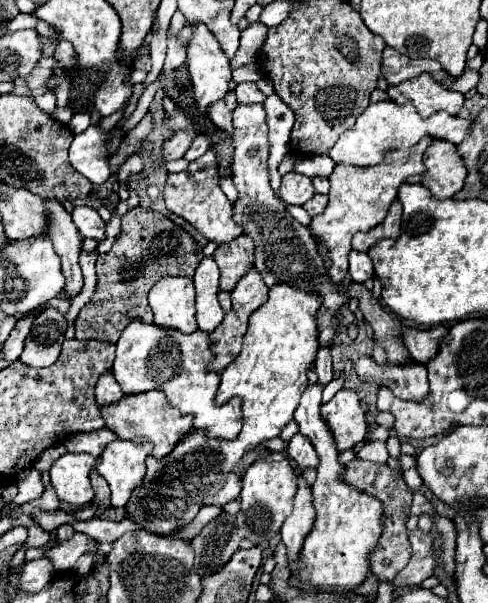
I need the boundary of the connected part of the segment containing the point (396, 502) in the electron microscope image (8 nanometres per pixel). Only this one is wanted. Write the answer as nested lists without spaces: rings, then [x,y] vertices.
[[[354,458],[350,464],[346,464],[346,474],[344,480],[358,490],[376,496],[384,504],[384,532],[380,536],[376,552],[370,556],[372,562],[372,572],[380,582],[390,582],[396,578],[396,574],[408,564],[408,558],[412,556],[412,546],[408,542],[408,532],[406,532],[406,522],[410,516],[410,506],[412,506],[412,490],[406,486],[402,472],[392,470],[386,464],[376,464],[368,460]]]

